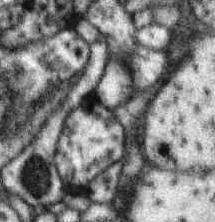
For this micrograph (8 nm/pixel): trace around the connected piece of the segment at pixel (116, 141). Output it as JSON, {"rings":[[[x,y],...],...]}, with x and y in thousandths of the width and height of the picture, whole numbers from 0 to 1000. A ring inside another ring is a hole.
{"rings":[[[437,423],[395,437],[367,491],[340,491],[302,536],[302,563],[265,644],[251,725],[274,797],[293,815],[293,887],[312,869],[386,869],[414,887],[414,829],[577,703],[581,631],[577,577],[516,495],[484,482]],[[321,842],[349,842],[349,851],[395,842],[395,860],[321,860]]]}

